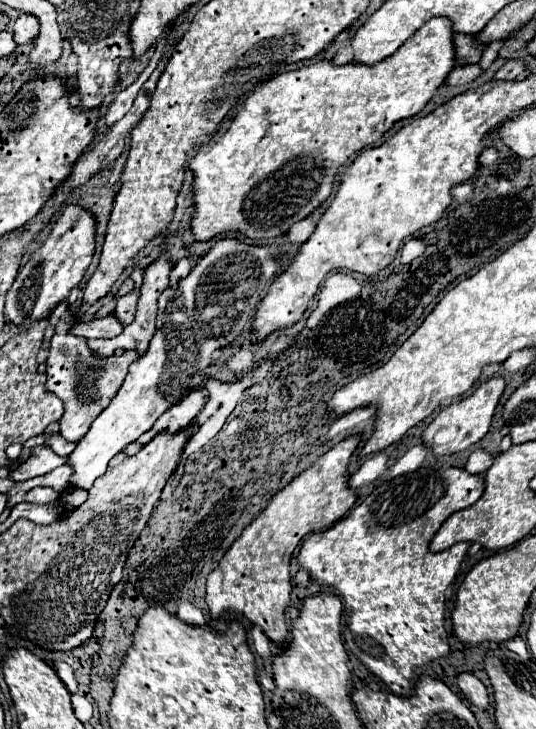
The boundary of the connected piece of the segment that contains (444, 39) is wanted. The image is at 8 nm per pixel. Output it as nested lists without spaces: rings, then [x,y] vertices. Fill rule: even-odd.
[[[431,19],[431,23],[425,23],[395,53],[371,67],[361,63],[335,65],[331,59],[319,59],[281,73],[257,87],[219,141],[209,141],[207,147],[203,145],[191,159],[197,205],[191,223],[195,239],[207,241],[231,229],[243,231],[251,239],[265,237],[265,233],[273,237],[287,233],[293,223],[305,219],[331,195],[337,173],[351,157],[381,139],[395,121],[417,115],[453,67],[455,45],[451,19]]]

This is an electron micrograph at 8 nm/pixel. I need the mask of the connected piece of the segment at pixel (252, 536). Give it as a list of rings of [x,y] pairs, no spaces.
[[[359,435],[331,447],[307,471],[281,489],[267,509],[245,527],[241,537],[229,547],[221,563],[207,577],[205,601],[213,619],[219,619],[225,611],[237,611],[243,613],[249,623],[259,625],[271,643],[279,645],[287,639],[285,607],[291,595],[291,555],[301,539],[329,529],[353,507],[357,495],[347,487],[347,463],[357,445]]]

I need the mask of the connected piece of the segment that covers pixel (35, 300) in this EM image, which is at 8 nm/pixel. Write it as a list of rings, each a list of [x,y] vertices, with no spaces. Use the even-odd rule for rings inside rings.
[[[63,205],[49,237],[35,253],[31,253],[23,269],[19,269],[19,275],[7,293],[5,321],[27,327],[43,315],[49,315],[57,303],[65,301],[69,297],[69,291],[83,279],[91,263],[95,251],[95,233],[97,221],[89,209],[79,205]]]

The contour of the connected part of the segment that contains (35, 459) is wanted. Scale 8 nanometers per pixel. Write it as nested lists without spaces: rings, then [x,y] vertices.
[[[39,445],[31,451],[29,459],[17,471],[13,471],[11,479],[13,481],[25,481],[25,479],[31,479],[31,477],[37,477],[37,475],[51,473],[53,469],[63,465],[67,459],[69,457],[61,457],[61,455],[53,453],[53,449],[49,449],[45,445]]]

